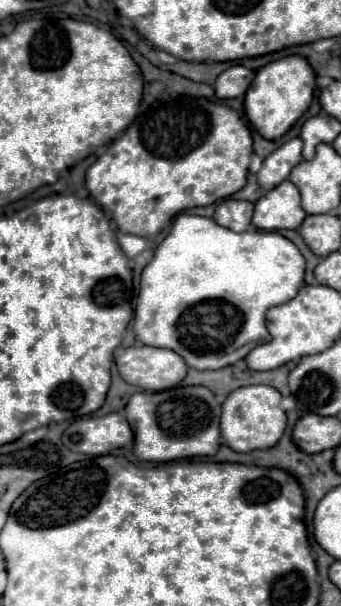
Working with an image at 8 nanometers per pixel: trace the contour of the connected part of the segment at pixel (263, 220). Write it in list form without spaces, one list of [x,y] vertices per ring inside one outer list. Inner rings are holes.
[[[284,180],[256,202],[252,224],[260,230],[284,230],[298,228],[304,218],[306,212],[300,206],[298,188],[290,180]]]

